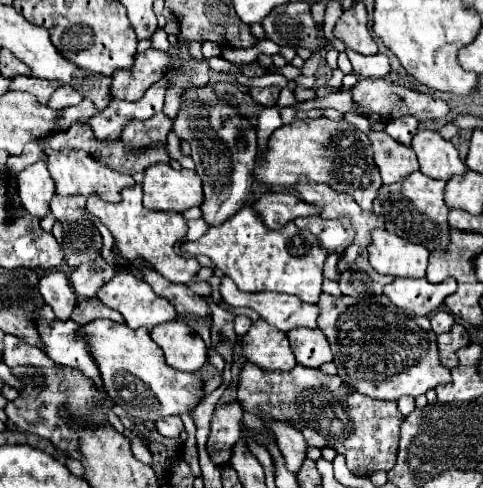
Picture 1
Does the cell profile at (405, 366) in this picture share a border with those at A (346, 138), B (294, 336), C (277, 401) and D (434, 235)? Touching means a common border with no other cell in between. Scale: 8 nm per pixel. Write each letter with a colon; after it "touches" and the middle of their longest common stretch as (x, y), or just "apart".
A: apart
B: touches (327, 341)
C: touches (363, 393)
D: apart

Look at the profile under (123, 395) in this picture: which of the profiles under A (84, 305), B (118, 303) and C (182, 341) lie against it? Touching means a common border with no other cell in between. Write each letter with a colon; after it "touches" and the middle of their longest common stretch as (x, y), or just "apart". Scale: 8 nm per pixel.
A: touches (103, 318)
B: touches (136, 327)
C: touches (163, 356)

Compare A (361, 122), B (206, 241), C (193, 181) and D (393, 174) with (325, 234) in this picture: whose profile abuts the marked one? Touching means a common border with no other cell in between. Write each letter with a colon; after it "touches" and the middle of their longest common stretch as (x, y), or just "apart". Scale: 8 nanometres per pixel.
A: apart
B: touches (312, 234)
C: apart
D: apart

